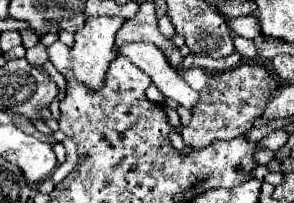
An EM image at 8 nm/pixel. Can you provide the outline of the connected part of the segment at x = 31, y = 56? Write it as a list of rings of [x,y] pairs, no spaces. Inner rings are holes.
[[[37,44],[37,46],[29,48],[27,50],[27,60],[33,66],[43,66],[43,62],[47,60],[47,48],[43,44]]]

